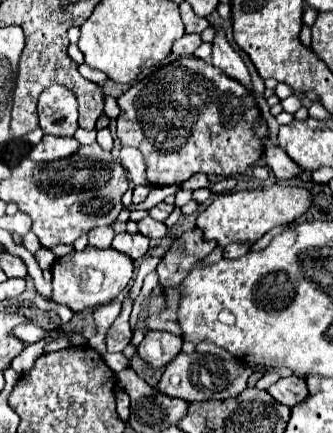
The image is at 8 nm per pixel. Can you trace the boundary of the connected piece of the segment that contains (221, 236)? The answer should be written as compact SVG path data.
M283 183L263 185L257 189L219 195L203 213L199 213L197 227L203 231L205 239L213 239L219 243L219 247L225 247L235 241L257 241L269 229L299 219L303 213L307 213L307 207L311 207L311 193L307 189Z

